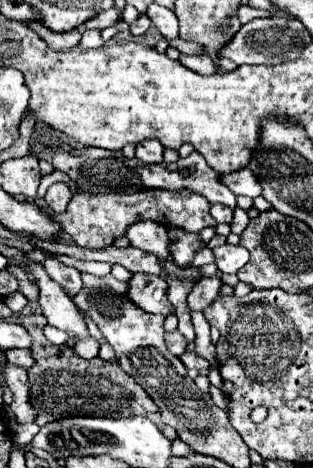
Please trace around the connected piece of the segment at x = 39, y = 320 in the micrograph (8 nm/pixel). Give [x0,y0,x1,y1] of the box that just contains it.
[20,315,162,427]

